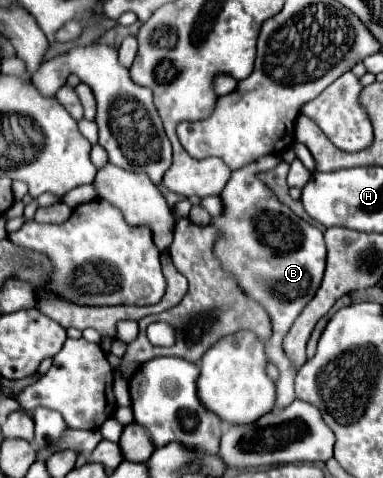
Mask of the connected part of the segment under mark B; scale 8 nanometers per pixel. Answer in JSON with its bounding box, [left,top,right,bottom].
[213,154,327,410]

